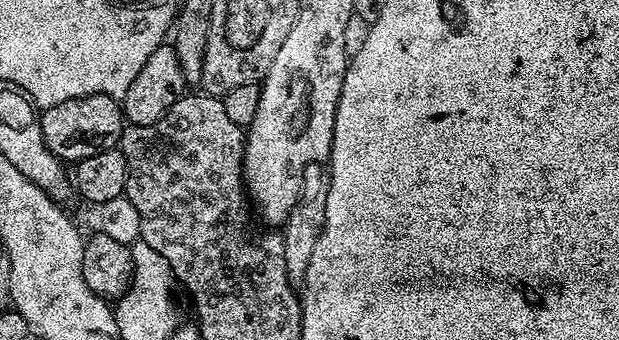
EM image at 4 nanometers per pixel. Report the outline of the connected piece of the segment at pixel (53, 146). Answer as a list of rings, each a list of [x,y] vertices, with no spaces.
[[[105,94],[78,96],[47,107],[39,115],[45,148],[64,164],[75,164],[86,156],[119,147],[126,119],[121,103]]]

